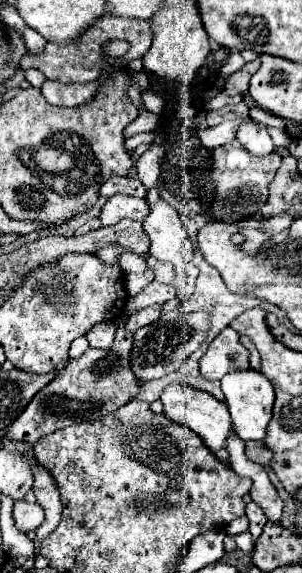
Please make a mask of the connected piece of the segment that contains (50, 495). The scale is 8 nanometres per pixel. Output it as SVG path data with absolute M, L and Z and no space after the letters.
M36 467L34 469L34 477L38 479L34 483L34 495L38 499L38 503L42 505L44 513L46 513L46 519L44 523L36 529L36 537L34 537L34 547L36 547L36 557L40 555L40 549L42 549L42 539L48 537L58 521L60 521L60 513L62 513L62 501L60 501L60 495L58 495L58 489L56 489L56 483L54 479L48 479L48 471L44 467Z

